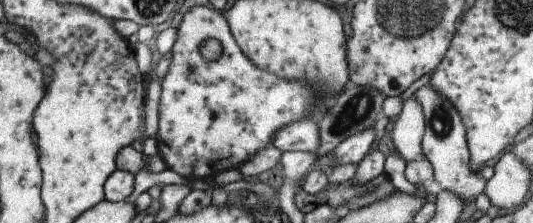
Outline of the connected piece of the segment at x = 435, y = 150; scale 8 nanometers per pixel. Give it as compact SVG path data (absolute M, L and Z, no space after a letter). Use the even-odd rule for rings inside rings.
M427 84L419 87L412 95L423 113L425 129L421 139L421 151L422 156L431 164L434 180L442 190L451 191L459 199L463 199L464 204L470 202L479 195L486 181L481 179L480 175L477 179L477 173L469 169L465 127L461 123L459 113L449 101L445 101L445 97L441 97Z

